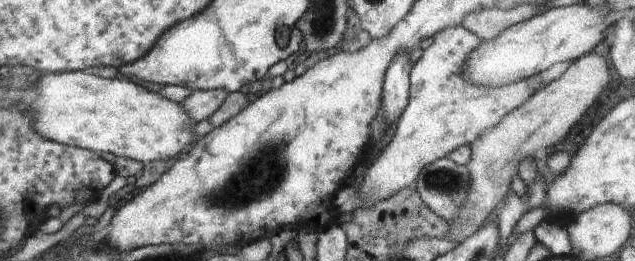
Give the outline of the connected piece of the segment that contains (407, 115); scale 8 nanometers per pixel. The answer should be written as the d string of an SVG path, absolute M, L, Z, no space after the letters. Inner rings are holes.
M462 25L444 28L435 34L433 40L410 70L408 103L396 122L393 138L362 178L359 190L364 204L361 207L371 208L375 199L384 199L413 186L424 167L446 157L456 148L472 146L480 136L495 128L506 114L527 102L543 86L538 81L536 87L531 87L529 78L498 87L478 85L464 79L463 65L470 52L483 41Z

